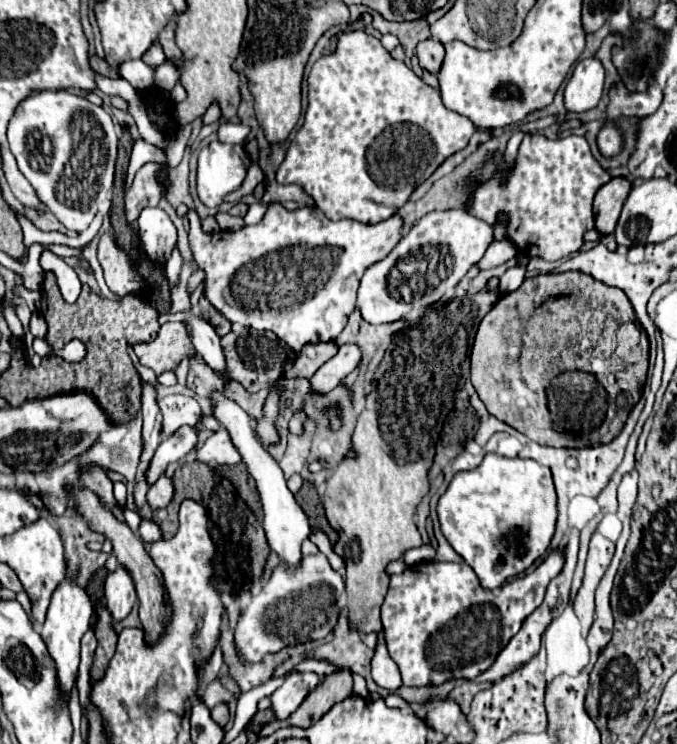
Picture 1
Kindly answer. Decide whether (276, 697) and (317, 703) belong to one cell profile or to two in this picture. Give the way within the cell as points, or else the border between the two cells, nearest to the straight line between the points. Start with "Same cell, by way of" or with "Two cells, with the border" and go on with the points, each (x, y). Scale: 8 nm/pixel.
Two cells, with the border (281, 721), (288, 719), (301, 706), (301, 703), (305, 702), (309, 693), (320, 686), (323, 677)

